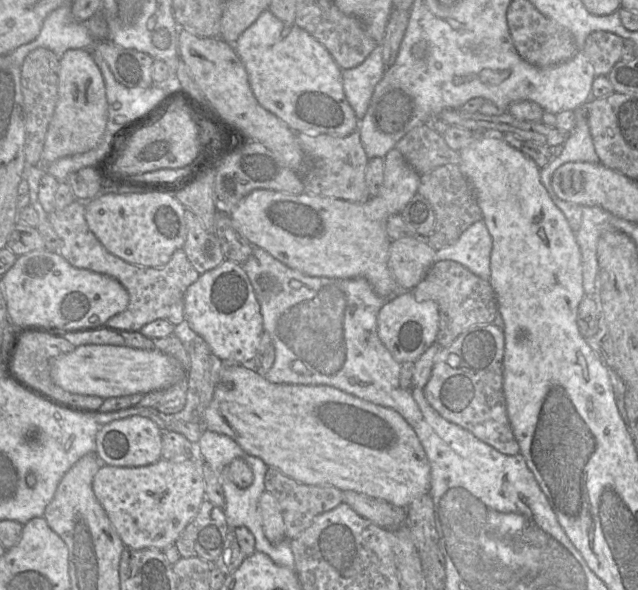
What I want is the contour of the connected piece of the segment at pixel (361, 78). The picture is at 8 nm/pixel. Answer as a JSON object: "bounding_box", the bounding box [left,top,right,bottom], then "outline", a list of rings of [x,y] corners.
{"bounding_box":[342,45,385,121],"outline":[[[380,45],[359,66],[342,69],[344,94],[359,121],[366,113],[374,88],[385,69]]]}

